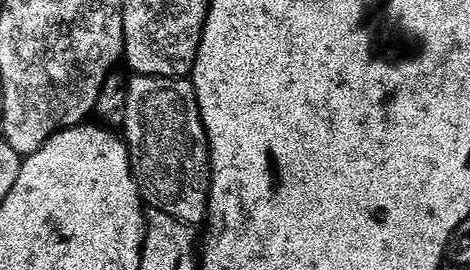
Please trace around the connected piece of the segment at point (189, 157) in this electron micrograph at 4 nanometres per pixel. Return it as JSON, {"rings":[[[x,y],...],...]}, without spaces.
{"rings":[[[140,78],[140,90],[133,89],[128,95],[128,104],[125,108],[125,122],[122,127],[122,137],[124,143],[128,146],[128,153],[132,155],[132,173],[136,176],[136,183],[140,189],[140,197],[151,209],[160,210],[166,216],[174,216],[179,222],[186,222],[189,224],[203,223],[208,213],[208,186],[206,185],[206,178],[200,175],[200,169],[205,169],[206,162],[196,155],[196,146],[192,143],[192,130],[188,127],[188,106],[190,110],[190,102],[184,99],[184,94],[179,90],[179,85],[173,84],[171,81],[162,78]]]}

